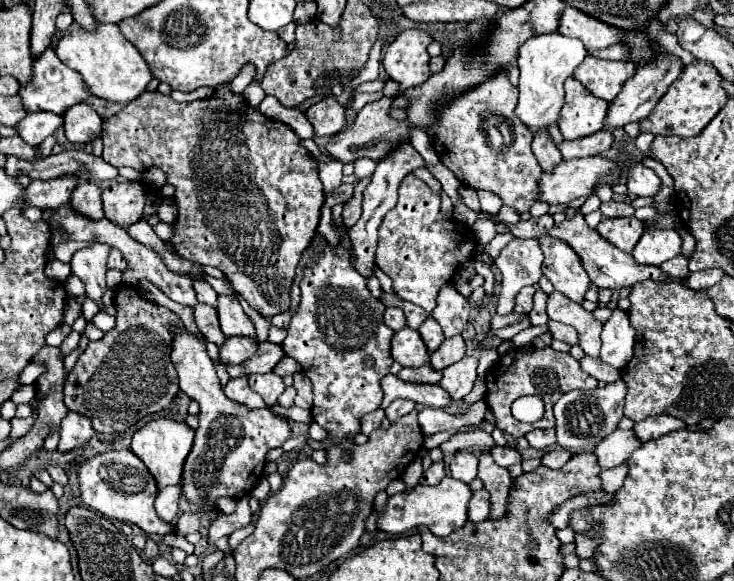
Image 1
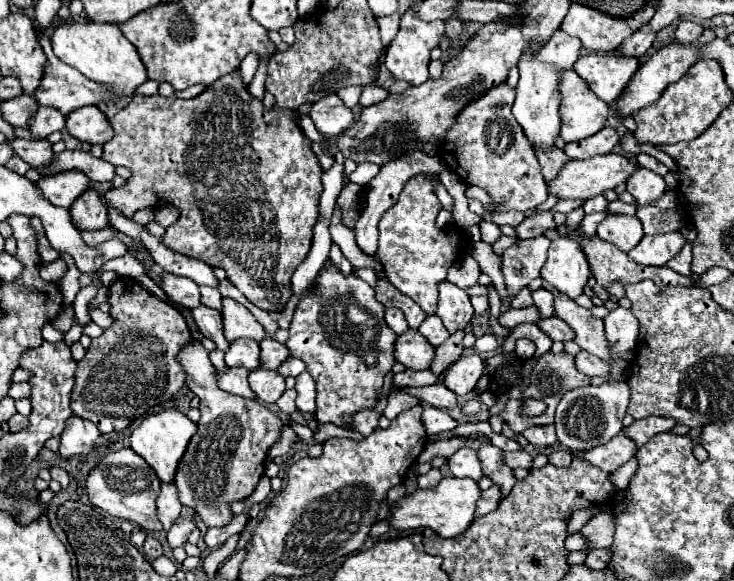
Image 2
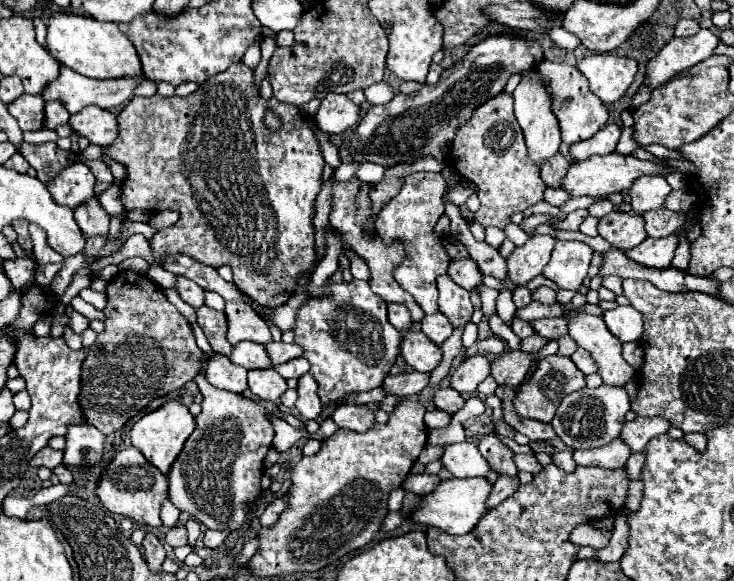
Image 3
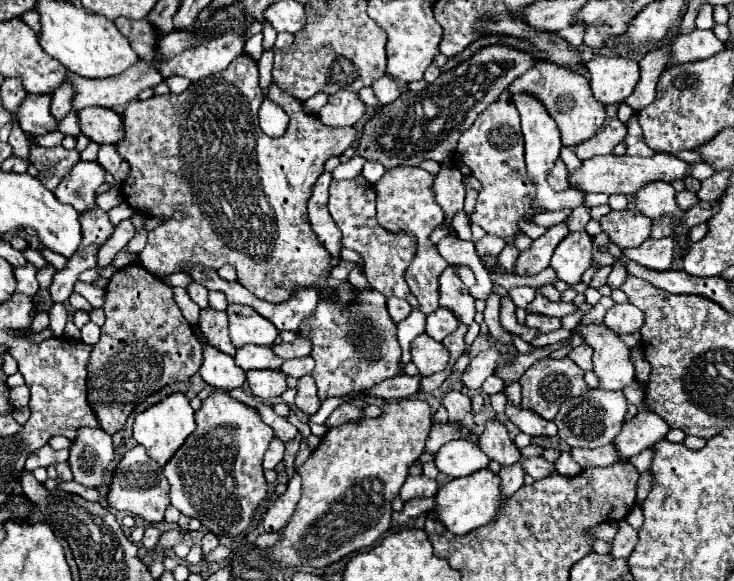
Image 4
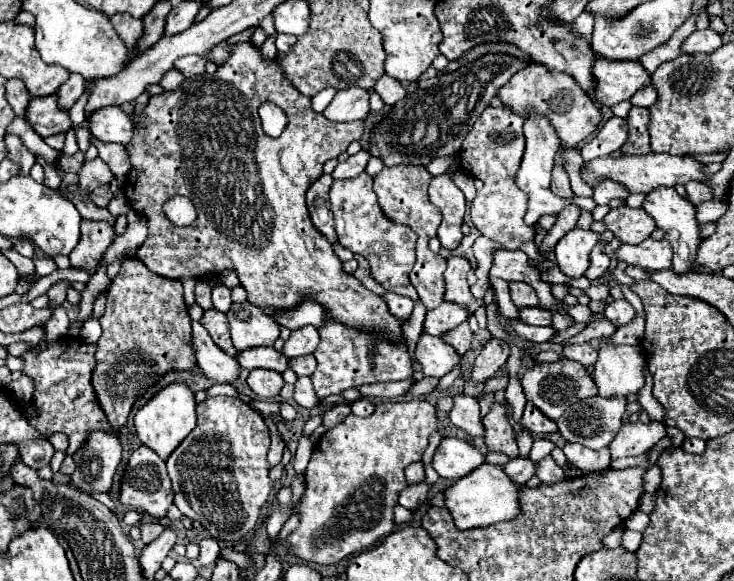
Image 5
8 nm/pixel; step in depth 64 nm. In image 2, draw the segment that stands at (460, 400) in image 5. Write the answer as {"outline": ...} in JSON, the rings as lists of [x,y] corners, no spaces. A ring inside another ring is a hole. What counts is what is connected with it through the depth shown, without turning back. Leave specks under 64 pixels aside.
{"outline":[[[434,384],[434,386],[426,386],[422,388],[420,392],[416,390],[404,390],[412,396],[418,396],[422,398],[424,402],[428,402],[430,406],[434,408],[444,408],[444,410],[452,410],[458,406],[458,400],[456,400],[456,394],[452,390],[448,390],[444,384]]]}

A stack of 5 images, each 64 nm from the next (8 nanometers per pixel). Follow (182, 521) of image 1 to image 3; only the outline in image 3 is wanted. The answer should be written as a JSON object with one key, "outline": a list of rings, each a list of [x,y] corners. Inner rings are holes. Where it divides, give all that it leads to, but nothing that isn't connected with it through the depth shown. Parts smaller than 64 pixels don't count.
{"outline":[[[174,526],[168,534],[166,534],[166,544],[176,548],[176,546],[184,546],[186,544],[186,528],[184,526]]]}

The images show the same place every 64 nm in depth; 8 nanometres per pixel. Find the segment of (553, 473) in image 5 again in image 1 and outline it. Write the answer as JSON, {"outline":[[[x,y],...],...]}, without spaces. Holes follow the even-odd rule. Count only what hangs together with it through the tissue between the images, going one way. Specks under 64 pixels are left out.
{"outline":[[[494,446],[492,450],[490,450],[492,454],[494,454],[494,460],[500,464],[500,466],[512,466],[512,464],[522,464],[522,454],[518,452],[518,450],[514,450],[514,448],[498,448],[498,446]]]}

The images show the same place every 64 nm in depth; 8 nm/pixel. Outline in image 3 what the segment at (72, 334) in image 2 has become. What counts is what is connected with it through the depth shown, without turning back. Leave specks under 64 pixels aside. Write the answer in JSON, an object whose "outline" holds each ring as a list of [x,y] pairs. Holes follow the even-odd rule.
{"outline":[[[72,312],[69,325],[76,334],[81,334],[86,328],[88,328],[89,324],[90,320],[88,318],[79,312]]]}

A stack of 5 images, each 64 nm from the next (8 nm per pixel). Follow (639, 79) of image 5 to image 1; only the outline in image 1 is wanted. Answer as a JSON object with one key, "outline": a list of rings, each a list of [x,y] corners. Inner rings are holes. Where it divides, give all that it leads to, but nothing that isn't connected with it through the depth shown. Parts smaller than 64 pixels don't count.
{"outline":[[[586,56],[576,68],[574,78],[580,80],[596,98],[612,102],[622,84],[636,72],[636,64],[630,60],[602,60],[596,56]]]}

